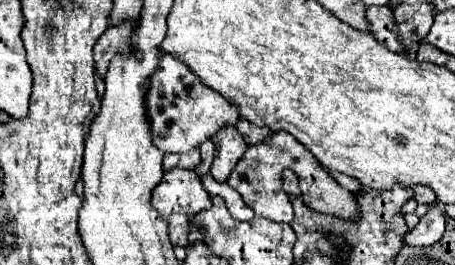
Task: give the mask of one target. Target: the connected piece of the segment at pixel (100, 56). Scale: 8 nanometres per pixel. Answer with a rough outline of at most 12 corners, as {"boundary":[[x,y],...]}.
{"boundary":[[130,22],[110,26],[94,46],[96,74],[110,60],[130,52]]}

